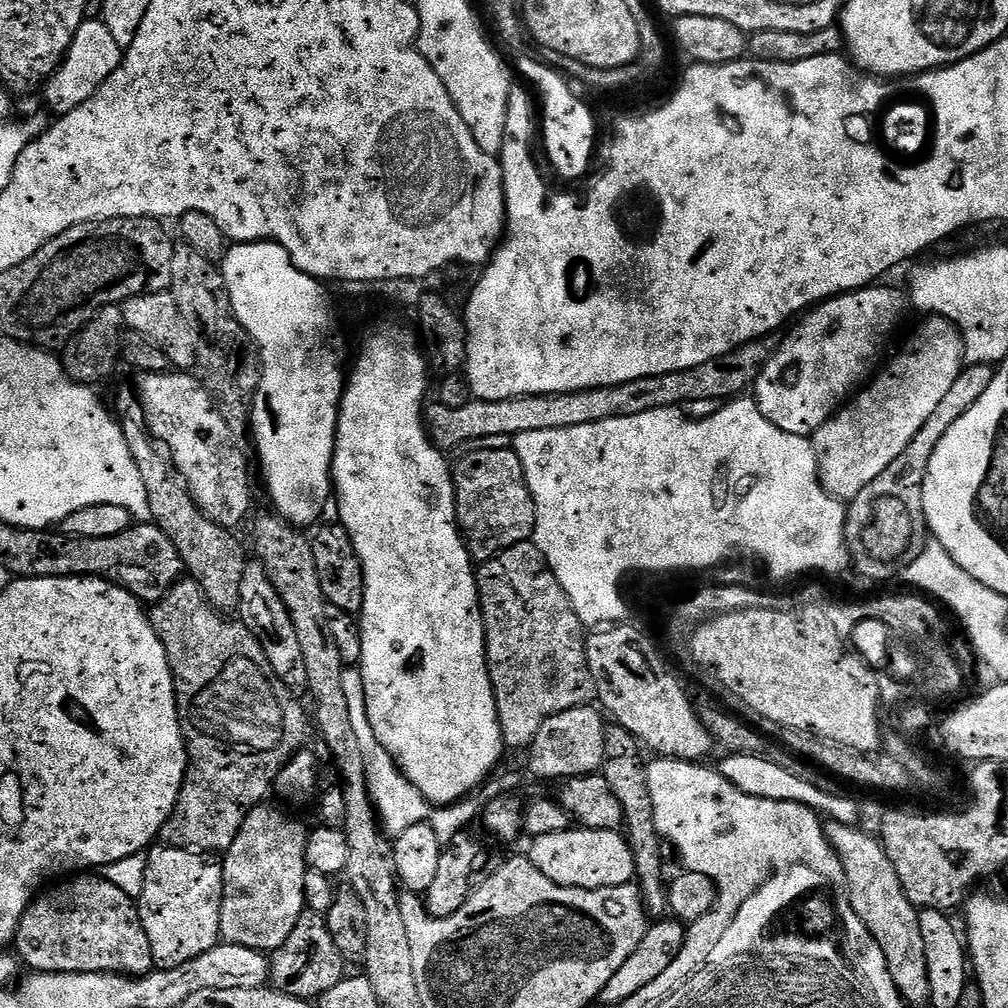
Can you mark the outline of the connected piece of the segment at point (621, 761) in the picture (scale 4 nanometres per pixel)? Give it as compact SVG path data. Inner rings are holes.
M612 722L606 727L606 750L604 751L604 767L602 775L606 782L610 782L610 790L614 790L614 798L618 798L619 805L622 806L624 815L623 835L628 841L630 850L634 854L634 877L635 883L640 890L640 896L644 900L644 907L652 918L660 918L669 911L668 906L668 887L666 878L664 880L664 852L660 849L662 845L662 828L661 825L654 822L654 801L650 798L650 786L648 785L648 769L646 760L640 757L642 745L635 736L627 732L620 724Z

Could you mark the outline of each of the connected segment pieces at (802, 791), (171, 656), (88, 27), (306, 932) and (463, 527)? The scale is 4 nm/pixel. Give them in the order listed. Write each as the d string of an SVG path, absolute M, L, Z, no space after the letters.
M731 754L723 757L725 760L718 764L718 771L728 779L742 794L750 794L754 798L766 798L767 800L777 800L778 802L794 802L795 804L805 804L813 812L829 821L837 824L857 823L857 801L847 800L844 794L834 796L823 793L816 786L812 786L801 779L794 778L789 772L782 770L779 766L774 766L771 762L766 762L766 758L757 756L733 756Z
M181 579L180 583L173 586L159 602L151 605L150 619L158 638L166 646L172 677L176 679L176 705L180 715L180 729L184 735L184 745L188 751L188 769L184 775L184 785L178 794L178 802L174 806L170 818L162 826L159 839L170 848L191 848L193 852L201 854L216 854L212 852L223 854L234 842L234 838L238 838L238 830L248 817L249 810L265 803L267 796L264 795L273 791L278 774L286 766L286 762L305 747L304 731L308 728L308 722L310 726L310 720L309 717L308 720L304 717L304 708L296 701L299 699L274 672L274 666L270 664L270 658L266 658L266 650L262 650L258 638L254 634L250 634L248 627L240 623L239 619L229 618L213 608L210 601L204 597L204 592L196 580Z
M100 18L92 19L85 19L84 24L78 26L78 34L74 34L74 42L61 60L60 69L43 85L42 93L48 99L47 107L53 113L56 111L56 114L63 114L82 106L82 102L93 96L102 82L106 82L106 78L118 70L120 61L124 59L124 49L118 46L117 39L110 34L104 21Z
M306 910L298 918L298 926L294 930L294 934L290 934L290 938L286 938L282 947L271 953L268 978L271 987L275 988L277 992L312 1002L325 996L330 990L334 990L334 986L338 986L338 982L345 979L346 971L344 972L344 967L346 967L345 958L338 950L338 946L334 946L334 938L330 938L325 913Z
M483 446L464 454L454 468L456 522L473 561L489 560L510 546L531 541L536 531L536 507L518 454L512 448Z

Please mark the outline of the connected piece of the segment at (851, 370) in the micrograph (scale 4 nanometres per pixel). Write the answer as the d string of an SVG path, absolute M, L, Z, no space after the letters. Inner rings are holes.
M880 287L860 288L856 292L846 292L815 305L811 311L799 317L800 325L785 340L779 341L776 352L766 362L754 385L758 410L762 410L766 419L774 422L778 430L786 430L786 434L811 437L877 371L876 359L880 356L880 348L887 346L888 339L904 312L904 304L906 308L906 296L901 289L900 293L896 288Z

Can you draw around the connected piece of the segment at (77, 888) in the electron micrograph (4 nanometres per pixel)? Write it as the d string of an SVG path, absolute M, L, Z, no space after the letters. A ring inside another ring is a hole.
M80 874L52 887L47 889L49 892L45 896L37 895L28 905L16 931L15 955L27 967L29 964L32 972L115 972L118 976L135 978L153 971L150 938L146 938L140 910L133 897L122 894L114 882L105 880L100 874Z

